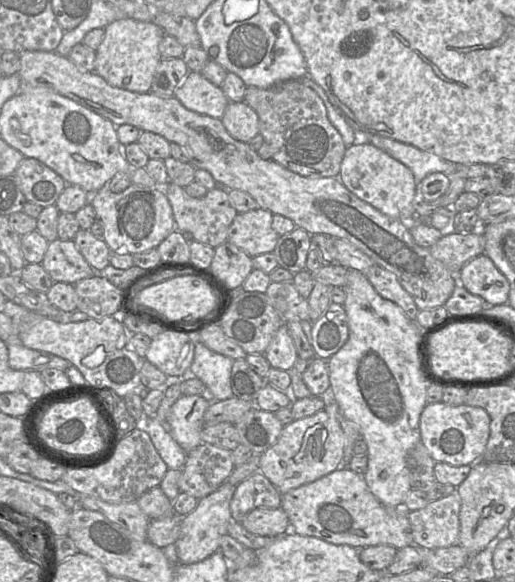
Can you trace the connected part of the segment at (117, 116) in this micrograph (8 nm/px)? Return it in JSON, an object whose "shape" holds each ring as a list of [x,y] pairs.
{"shape":[[[22,51],[19,53],[19,58],[21,62],[18,72],[20,76],[19,92],[50,89],[100,114],[115,126],[130,124],[141,131],[159,134],[169,142],[179,144],[188,150],[190,163],[195,168],[205,169],[211,173],[217,182],[217,186],[222,186],[227,190],[238,189],[248,193],[255,199],[258,207],[291,219],[296,227],[304,229],[310,235],[322,233],[350,242],[366,254],[373,261],[373,264],[393,273],[401,286],[412,296],[418,310],[444,306],[457,283],[459,283],[457,275],[450,272],[442,262],[435,259],[429,248],[421,247],[414,242],[407,222],[385,215],[358,198],[343,185],[339,176],[306,177],[288,170],[273,159],[264,160],[248,143],[233,138],[224,127],[221,119],[187,109],[174,95],[160,97],[150,91],[139,93],[114,87],[96,72],[81,70],[67,56],[61,56],[56,52]]]}

